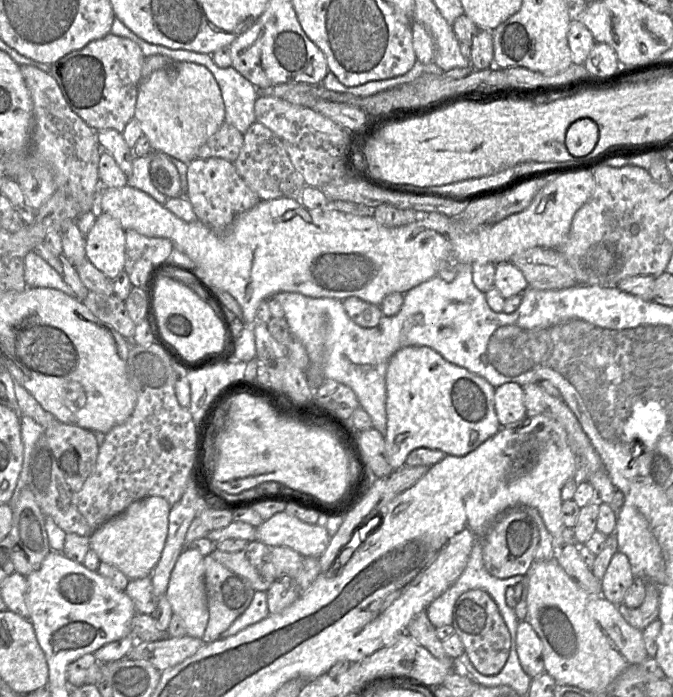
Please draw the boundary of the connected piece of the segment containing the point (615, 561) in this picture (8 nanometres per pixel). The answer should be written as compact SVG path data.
M617 551L601 580L601 596L617 606L622 604L634 578L628 557Z

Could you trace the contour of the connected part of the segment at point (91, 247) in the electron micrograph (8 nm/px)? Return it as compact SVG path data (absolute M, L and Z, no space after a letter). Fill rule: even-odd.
M97 212L94 225L85 236L87 259L114 280L125 266L125 230L106 212Z

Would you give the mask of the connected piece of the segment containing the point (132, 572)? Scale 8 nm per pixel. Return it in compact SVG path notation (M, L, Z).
M158 496L136 500L92 532L90 548L101 562L117 568L129 580L151 576L166 542L170 508L169 503Z

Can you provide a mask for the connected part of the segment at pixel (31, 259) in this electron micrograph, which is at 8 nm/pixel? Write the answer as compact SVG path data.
M30 251L24 258L24 278L28 287L53 288L75 296L60 274L34 251Z

